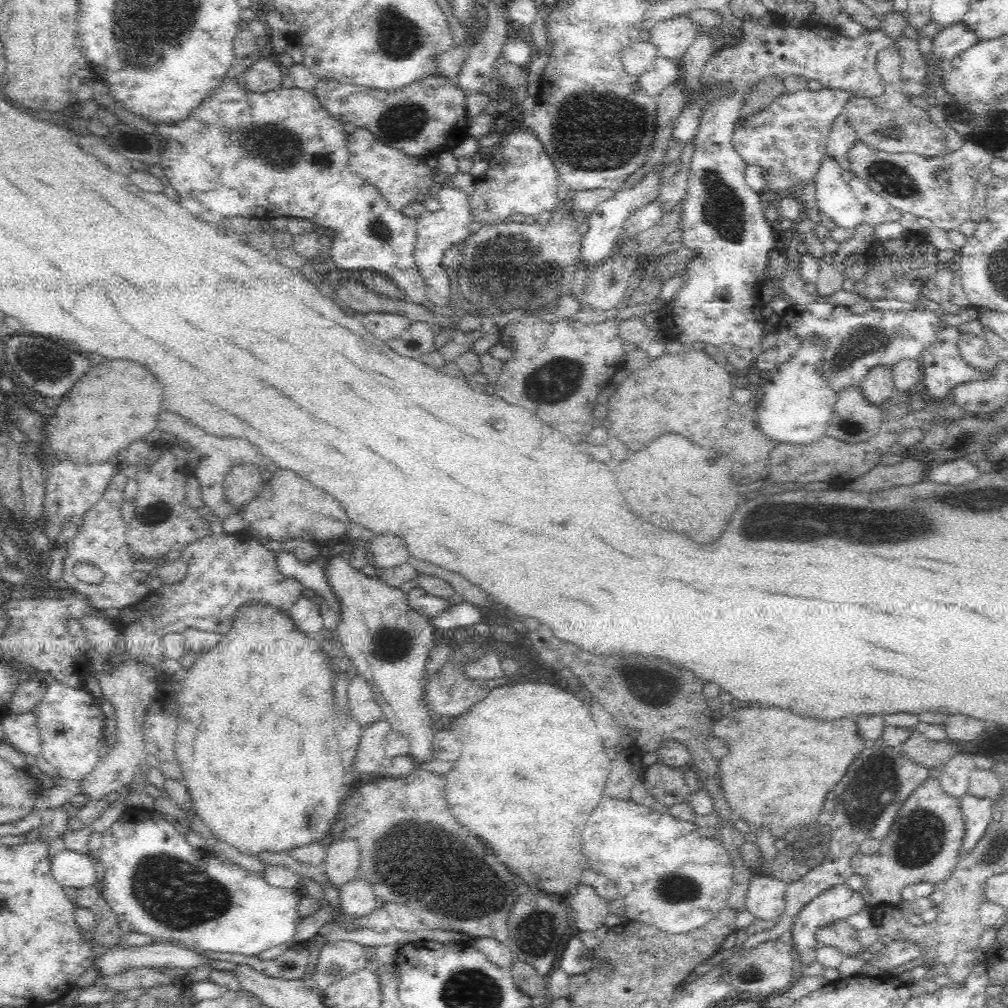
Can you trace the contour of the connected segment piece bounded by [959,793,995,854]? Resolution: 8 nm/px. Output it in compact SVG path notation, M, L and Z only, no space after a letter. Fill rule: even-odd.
M964 794L959 798L961 800L961 809L965 820L965 835L961 854L968 852L972 846L986 832L988 822L991 819L991 808L995 802L994 798L978 798L971 794Z

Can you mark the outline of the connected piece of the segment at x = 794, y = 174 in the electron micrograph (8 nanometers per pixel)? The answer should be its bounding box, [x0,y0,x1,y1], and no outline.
[731,87,851,194]

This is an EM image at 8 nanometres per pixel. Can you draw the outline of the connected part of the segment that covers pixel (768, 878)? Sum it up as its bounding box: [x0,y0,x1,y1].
[745,873,788,921]

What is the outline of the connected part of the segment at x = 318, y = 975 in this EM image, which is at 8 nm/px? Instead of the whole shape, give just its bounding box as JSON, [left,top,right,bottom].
[307,940,370,993]

